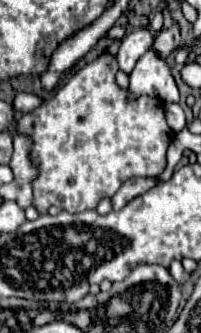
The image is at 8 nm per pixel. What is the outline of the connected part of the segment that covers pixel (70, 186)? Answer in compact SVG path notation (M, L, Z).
M102 54L76 72L50 100L44 100L42 106L18 120L18 132L30 134L34 140L32 156L40 166L40 174L34 180L32 204L40 214L46 214L50 206L58 206L70 214L94 210L102 198L112 198L122 182L138 176L154 178L166 168L166 150L170 146L168 140L172 140L172 130L166 124L162 102L158 98L126 102L126 90L118 88L114 80L116 72L116 56Z

